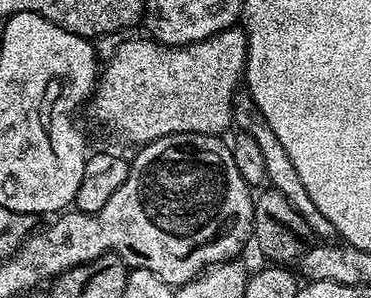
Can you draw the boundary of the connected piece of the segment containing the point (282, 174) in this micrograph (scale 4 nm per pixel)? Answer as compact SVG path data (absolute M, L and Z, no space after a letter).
M250 93L236 94L233 109L231 110L231 118L234 126L236 128L239 126L255 142L255 147L259 150L259 159L263 162L263 171L267 174L268 181L271 182L268 184L274 190L279 191L283 197L289 197L289 203L293 205L293 209L297 209L297 213L301 213L301 217L305 217L312 236L316 240L334 240L337 233L333 229L329 217L325 217L321 213L321 209L317 209L317 205L313 205L313 197L309 197L305 185L301 185L301 176L297 173L297 168L293 166L293 160L289 157L289 153L285 153L285 149L281 145L279 132L273 129L273 125L269 121L265 121L265 113L261 113L261 109L257 109L257 105Z

